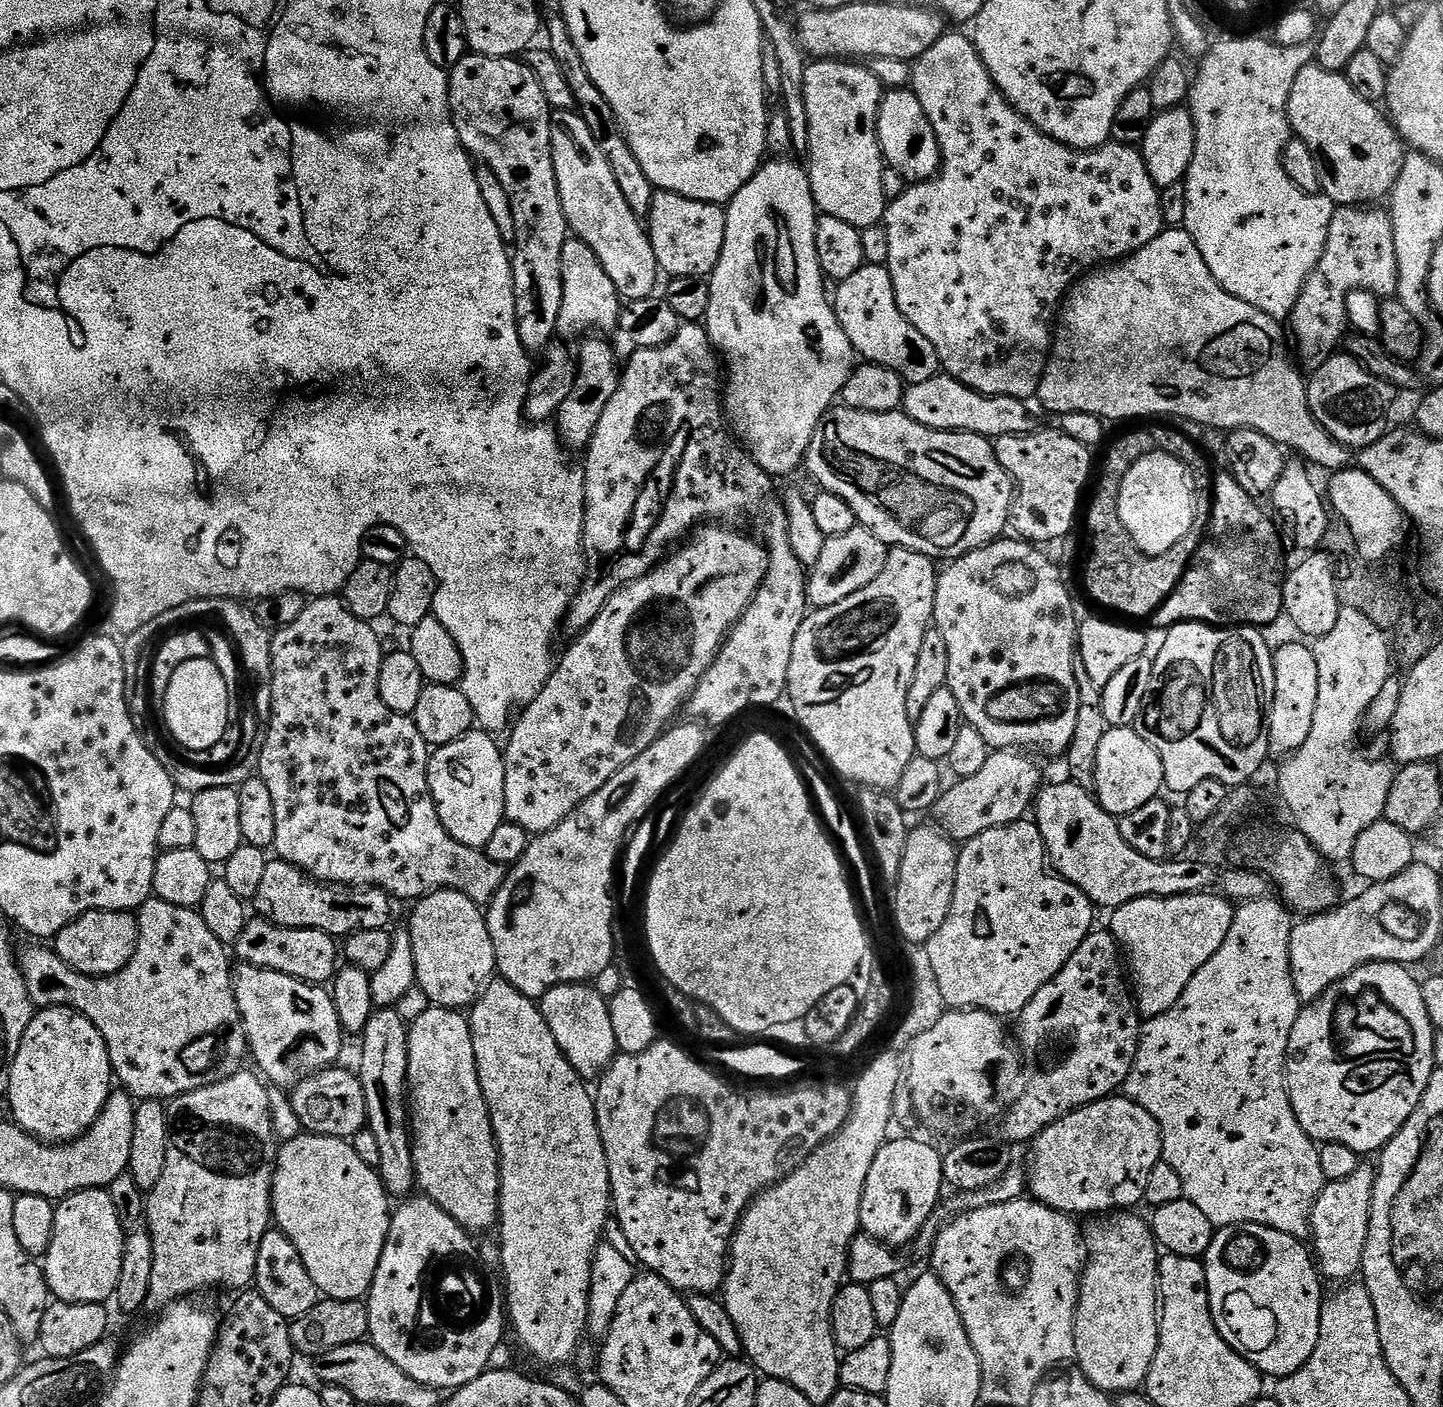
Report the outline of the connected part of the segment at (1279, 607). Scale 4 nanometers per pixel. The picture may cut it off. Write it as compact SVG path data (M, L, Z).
M1231 471L1215 473L1211 497L1212 516L1204 540L1193 554L1186 574L1180 579L1180 585L1162 602L1162 606L1153 612L1150 623L1156 628L1167 630L1175 624L1191 622L1193 624L1211 624L1217 628L1239 628L1251 626L1263 629L1264 624L1272 624L1284 616L1284 555L1286 549L1277 521L1260 509L1261 501L1251 496L1233 478Z

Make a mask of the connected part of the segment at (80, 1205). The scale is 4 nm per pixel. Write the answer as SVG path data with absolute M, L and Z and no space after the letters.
M87 1188L84 1192L74 1192L56 1204L54 1214L54 1234L48 1253L42 1257L44 1277L48 1291L62 1304L104 1304L116 1295L118 1278L122 1275L124 1257L124 1228L118 1222L114 1202L103 1188Z

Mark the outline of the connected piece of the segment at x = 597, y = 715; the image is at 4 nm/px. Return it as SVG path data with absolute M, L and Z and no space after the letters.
M732 526L704 527L701 527L687 543L677 547L671 555L661 560L651 572L646 573L642 578L633 580L631 584L621 588L619 592L611 593L607 597L606 603L601 607L591 626L585 628L573 639L576 641L565 650L561 660L559 657L544 689L515 717L510 728L512 737L509 738L508 745L505 743L502 748L504 769L506 770L504 815L507 823L522 826L522 830L526 830L529 834L554 830L554 826L562 823L579 804L586 802L586 798L590 798L598 790L602 790L602 786L606 786L606 782L610 782L610 778L614 778L614 774L618 774L618 770L622 770L630 762L634 762L634 758L638 758L638 754L642 754L642 750L646 750L652 745L677 719L677 717L675 718L676 711L683 704L685 707L691 701L702 674L706 674L706 670L710 670L710 666L716 661L716 655L719 654L724 641L728 639L729 632L742 618L742 614L747 610L752 599L756 597L756 591L760 589L764 576L768 572L766 548L759 539L756 539L757 541L751 540L750 537L743 536L742 533L728 528Z

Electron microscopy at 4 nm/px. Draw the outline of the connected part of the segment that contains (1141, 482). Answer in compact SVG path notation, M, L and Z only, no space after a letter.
M1161 450L1142 456L1120 487L1118 514L1132 545L1143 556L1165 554L1173 541L1186 537L1195 520L1197 494L1186 465Z

